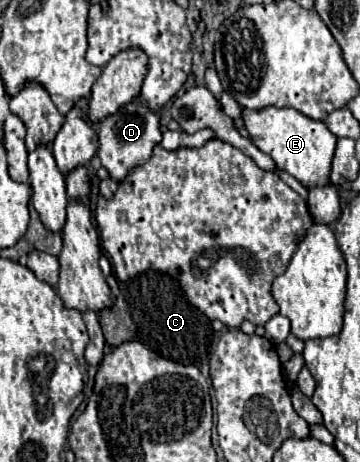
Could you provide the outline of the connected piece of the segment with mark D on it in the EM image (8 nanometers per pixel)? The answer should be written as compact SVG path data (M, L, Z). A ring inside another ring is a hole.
M133 99L125 107L121 107L117 113L109 115L99 129L99 159L103 167L109 171L109 175L115 181L123 181L125 175L139 163L145 163L151 157L153 147L161 141L161 129L159 129L159 113L151 111L147 103L141 99Z

